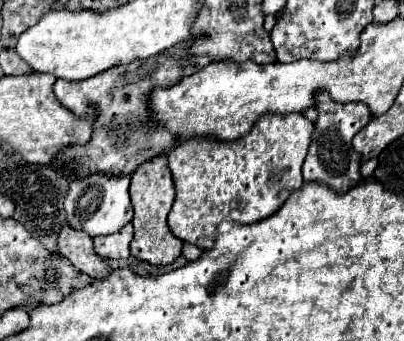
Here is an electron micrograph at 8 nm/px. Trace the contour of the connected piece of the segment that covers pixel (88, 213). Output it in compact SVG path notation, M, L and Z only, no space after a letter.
M91 175L83 181L73 181L65 197L67 223L71 227L87 231L87 235L91 237L119 231L123 225L127 225L133 219L133 209L129 201L129 181L131 181L131 175L121 175L121 177Z

